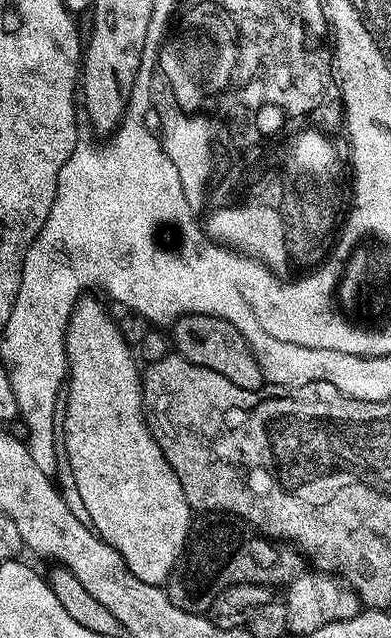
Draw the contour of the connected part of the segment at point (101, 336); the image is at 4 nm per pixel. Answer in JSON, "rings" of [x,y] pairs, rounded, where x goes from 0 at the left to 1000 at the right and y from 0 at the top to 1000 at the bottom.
{"rings":[[[202,472],[192,481],[179,508],[169,516],[169,572],[174,575],[174,603],[164,611],[164,654],[153,661],[153,674],[164,682],[164,718],[179,723],[179,743],[189,748],[189,768],[220,798],[217,810],[251,842],[266,845],[317,878],[317,884],[358,909],[368,909],[391,918],[414,918],[445,893],[465,862],[476,856],[476,842],[486,832],[491,817],[491,795],[471,777],[471,765],[460,765],[460,752],[450,740],[430,727],[419,708],[399,696],[399,690],[384,680],[376,650],[368,647],[363,633],[363,596],[358,591],[358,574],[343,569],[345,550],[317,533],[317,527],[302,517],[302,505],[271,494],[271,486],[251,473]]]}

